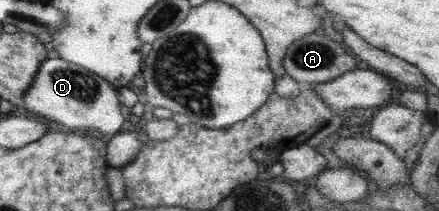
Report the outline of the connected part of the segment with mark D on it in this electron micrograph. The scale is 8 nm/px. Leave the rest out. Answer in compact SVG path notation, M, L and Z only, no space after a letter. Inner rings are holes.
M59 58L41 61L33 83L21 97L23 107L39 117L45 117L52 123L74 128L79 132L93 132L98 135L114 136L119 133L123 117L119 112L119 100L116 90L109 82L87 69L63 61Z

